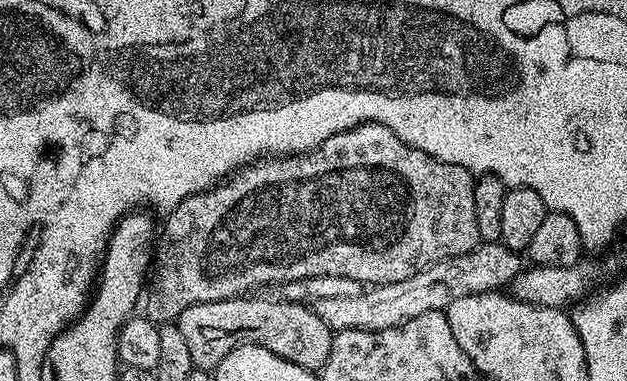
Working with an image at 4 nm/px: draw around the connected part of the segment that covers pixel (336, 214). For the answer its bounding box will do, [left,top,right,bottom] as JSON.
[146,122,480,324]

